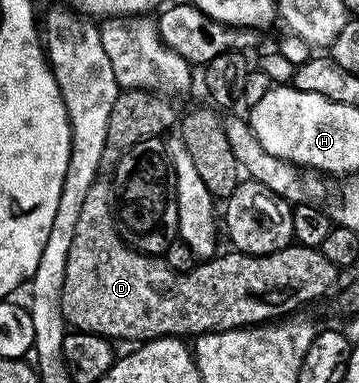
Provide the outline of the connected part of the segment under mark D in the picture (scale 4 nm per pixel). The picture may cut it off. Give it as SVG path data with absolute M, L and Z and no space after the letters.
M98 180L95 184L91 184L90 190L87 191L83 209L79 212L79 221L75 224L75 237L71 240L71 252L67 252L65 283L63 284L63 292L61 293L61 314L64 316L66 323L74 331L87 334L101 334L110 340L122 338L125 342L133 342L129 344L140 344L150 342L152 338L184 339L186 337L185 334L196 336L199 334L213 334L217 330L240 330L284 319L286 316L300 311L297 310L300 306L305 306L308 302L313 302L316 298L323 297L337 282L339 268L335 264L331 264L331 260L327 260L327 256L323 256L321 249L316 246L298 246L296 244L291 244L279 252L271 252L270 254L243 254L240 252L228 252L229 254L224 254L224 252L221 252L208 260L202 261L200 264L194 266L193 269L188 270L187 273L180 274L165 263L164 257L141 254L125 241L122 231L119 229L118 219L115 217L118 210L117 188L113 185L112 181Z

